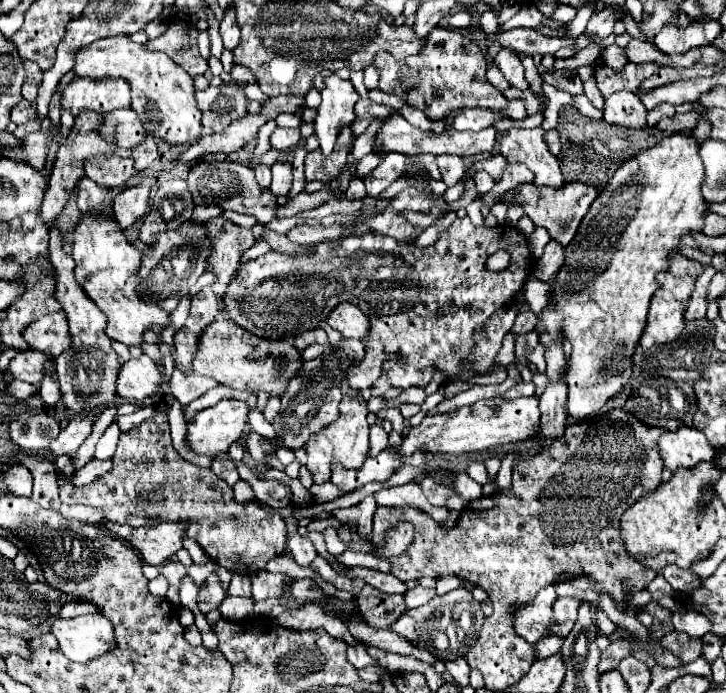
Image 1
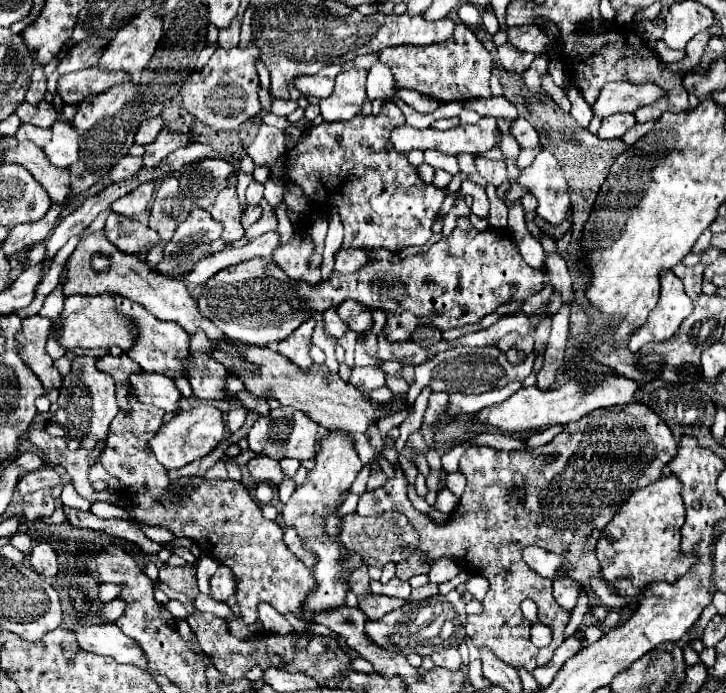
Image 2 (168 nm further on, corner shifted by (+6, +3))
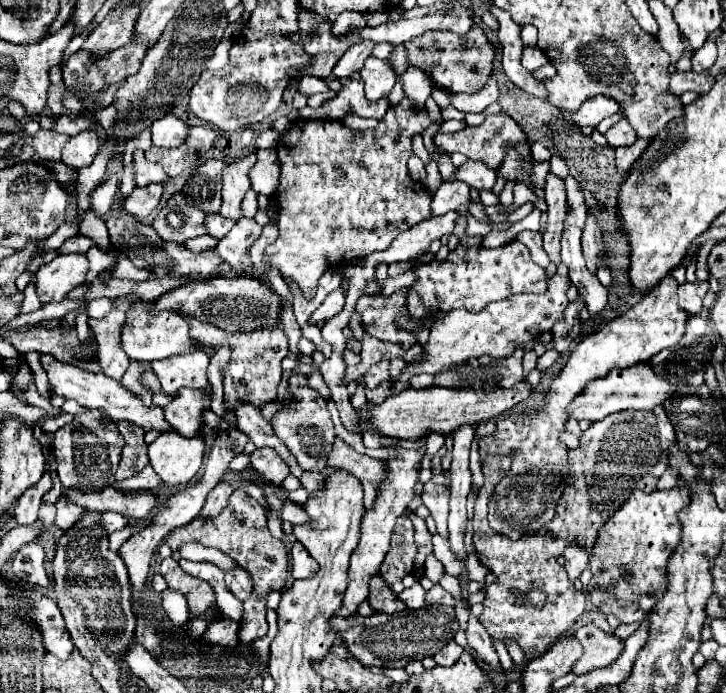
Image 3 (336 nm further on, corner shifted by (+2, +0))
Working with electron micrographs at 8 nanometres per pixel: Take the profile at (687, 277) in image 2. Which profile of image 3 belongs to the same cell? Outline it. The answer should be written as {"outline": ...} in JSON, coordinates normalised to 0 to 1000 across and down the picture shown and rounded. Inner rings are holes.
{"outline":[[[956,405],[942,408],[934,414],[937,443],[942,443],[950,455],[959,455],[967,449],[967,431],[975,423],[975,405]]]}

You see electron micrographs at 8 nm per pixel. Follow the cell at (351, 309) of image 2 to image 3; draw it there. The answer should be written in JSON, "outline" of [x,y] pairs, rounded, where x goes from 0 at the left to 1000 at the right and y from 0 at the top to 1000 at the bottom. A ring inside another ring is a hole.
{"outline":[[[559,417],[543,423],[540,429],[529,426],[499,426],[490,437],[490,449],[499,455],[499,475],[521,489],[551,495],[554,501],[565,501],[573,489],[548,475],[543,457],[548,452],[559,452]]]}

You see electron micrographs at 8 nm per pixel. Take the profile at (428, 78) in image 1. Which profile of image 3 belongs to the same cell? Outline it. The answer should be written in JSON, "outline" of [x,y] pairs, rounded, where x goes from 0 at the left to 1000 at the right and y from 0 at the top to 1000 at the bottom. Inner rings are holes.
{"outline":[[[650,39],[642,51],[606,45],[584,48],[579,53],[570,53],[567,59],[559,59],[556,71],[562,79],[562,94],[590,105],[598,117],[598,126],[617,134],[658,134],[661,128],[667,128],[672,111],[678,108],[680,68],[661,39]]]}

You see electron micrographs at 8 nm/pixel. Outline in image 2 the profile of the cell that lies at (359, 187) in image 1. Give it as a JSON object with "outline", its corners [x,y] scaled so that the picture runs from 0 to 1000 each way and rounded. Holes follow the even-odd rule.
{"outline":[[[466,361],[463,364],[463,381],[460,381],[460,395],[485,395],[501,387],[510,378],[507,367],[499,361]]]}

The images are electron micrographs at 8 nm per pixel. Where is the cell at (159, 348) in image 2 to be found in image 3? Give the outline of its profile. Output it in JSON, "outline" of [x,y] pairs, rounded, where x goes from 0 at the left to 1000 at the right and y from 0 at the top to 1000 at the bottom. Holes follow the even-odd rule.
{"outline":[[[264,504],[264,509],[253,509],[245,515],[231,515],[223,521],[209,521],[207,530],[220,547],[223,561],[231,570],[242,570],[248,558],[262,558],[262,561],[281,561],[287,558],[287,544],[284,544],[284,530],[287,530],[287,515],[275,504]]]}

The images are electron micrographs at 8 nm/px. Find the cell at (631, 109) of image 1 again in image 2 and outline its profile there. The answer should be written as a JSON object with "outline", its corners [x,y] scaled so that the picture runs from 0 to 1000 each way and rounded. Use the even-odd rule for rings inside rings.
{"outline":[[[854,162],[854,165],[843,165],[837,170],[829,173],[829,182],[824,188],[824,196],[826,199],[854,199],[862,188],[868,188],[871,182],[876,179],[876,170],[873,165],[865,165],[865,162]]]}

